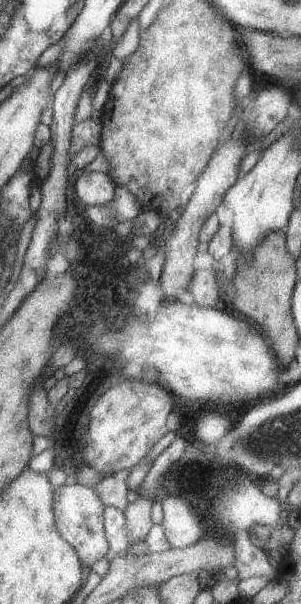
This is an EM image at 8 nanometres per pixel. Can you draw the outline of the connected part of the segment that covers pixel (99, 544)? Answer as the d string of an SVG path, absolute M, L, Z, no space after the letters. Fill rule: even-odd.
M69 481L66 485L54 489L53 512L56 529L63 540L77 551L79 560L88 567L101 560L109 548L103 526L105 508L92 488L80 485L77 482Z

